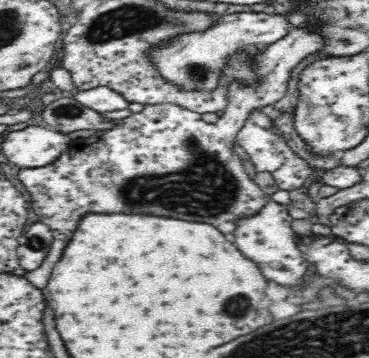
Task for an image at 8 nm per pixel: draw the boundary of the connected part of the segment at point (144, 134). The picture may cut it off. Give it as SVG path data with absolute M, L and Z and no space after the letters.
M295 28L289 34L259 48L251 53L246 64L253 68L256 82L243 82L239 78L226 84L224 98L228 101L226 108L219 114L216 122L205 122L199 113L194 113L177 104L146 104L140 112L123 118L121 125L114 130L92 135L89 138L71 140L65 152L62 152L54 162L38 168L22 168L17 170L17 177L30 192L31 205L38 221L49 226L52 231L52 244L44 262L38 270L27 272L25 277L36 287L44 288L48 284L52 266L60 260L66 244L72 238L72 232L78 228L78 220L86 212L126 212L126 214L156 214L192 222L208 222L216 226L222 234L234 232L236 220L242 216L256 214L270 196L265 194L253 181L249 168L244 168L245 162L234 151L232 142L238 140L238 132L243 128L251 112L268 104L278 102L286 96L288 80L295 66L309 54L322 48L322 37L311 34L303 28Z

